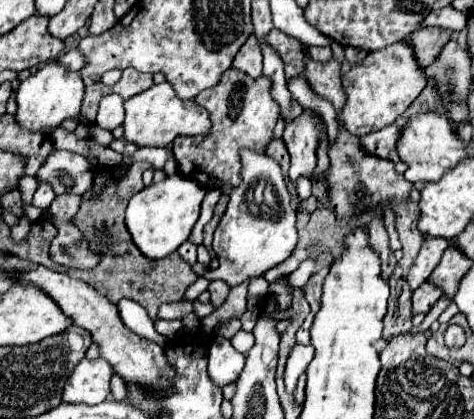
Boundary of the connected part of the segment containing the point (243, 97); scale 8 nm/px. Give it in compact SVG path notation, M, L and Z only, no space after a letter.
M227 69L215 87L201 91L193 101L209 111L211 129L205 135L177 137L173 141L173 155L179 165L179 175L193 179L207 189L223 189L225 185L237 187L241 181L241 163L237 149L247 147L257 153L263 153L265 145L273 137L273 127L279 119L279 107L273 103L269 87L271 81L267 77L245 79L245 75L241 75L239 71Z

